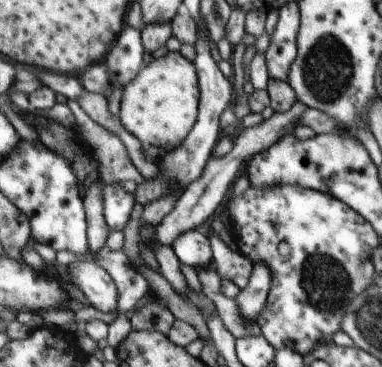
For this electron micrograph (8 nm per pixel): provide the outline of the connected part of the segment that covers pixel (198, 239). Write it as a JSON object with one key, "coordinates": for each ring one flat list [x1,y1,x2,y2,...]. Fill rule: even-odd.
{"coordinates":[[195,229,178,234,170,244,179,263,186,264,196,270,212,267,209,239]]}

